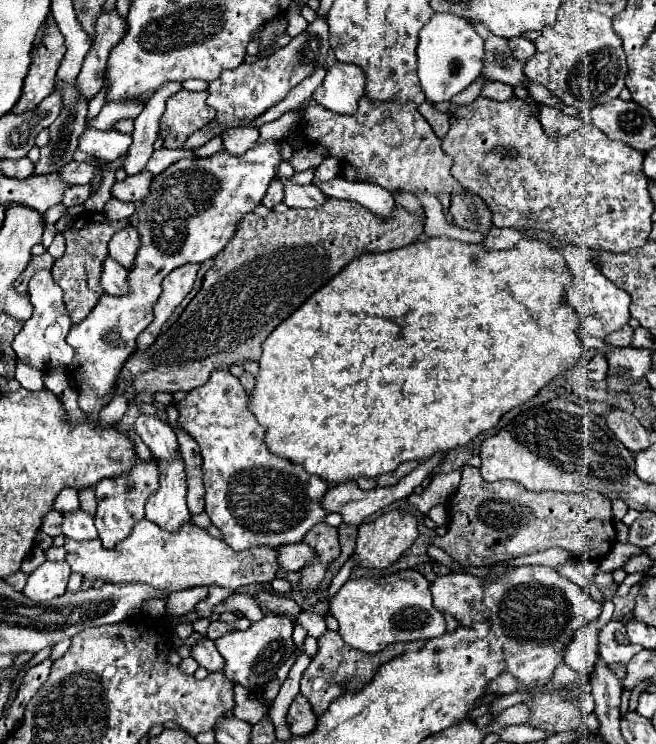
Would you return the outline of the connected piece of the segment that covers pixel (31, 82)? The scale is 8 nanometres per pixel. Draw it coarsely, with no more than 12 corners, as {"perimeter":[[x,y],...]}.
{"perimeter":[[48,16],[12,112],[36,108],[54,90],[66,52]]}

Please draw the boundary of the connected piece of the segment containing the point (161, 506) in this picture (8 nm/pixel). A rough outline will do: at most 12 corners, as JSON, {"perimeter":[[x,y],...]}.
{"perimeter":[[182,456],[158,460],[146,518],[176,532],[190,518]]}

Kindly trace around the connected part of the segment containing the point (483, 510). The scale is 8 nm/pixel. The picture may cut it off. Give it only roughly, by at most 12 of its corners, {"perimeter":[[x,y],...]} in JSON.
{"perimeter":[[474,466],[434,538],[462,566],[546,548],[604,558],[612,498],[484,482]]}

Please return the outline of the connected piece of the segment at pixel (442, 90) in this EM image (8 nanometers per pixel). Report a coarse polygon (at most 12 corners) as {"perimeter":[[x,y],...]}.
{"perimeter":[[434,14],[418,34],[426,100],[446,102],[482,72],[468,20]]}

